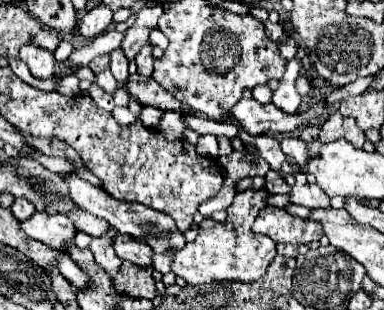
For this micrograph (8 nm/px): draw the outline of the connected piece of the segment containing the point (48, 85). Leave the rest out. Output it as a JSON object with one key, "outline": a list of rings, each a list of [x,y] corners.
{"outline":[[[56,74],[54,78],[50,78],[50,80],[36,80],[36,78],[34,78],[32,86],[34,86],[34,88],[38,88],[38,90],[44,90],[44,92],[52,92],[52,90],[56,90],[56,88],[58,88],[60,78],[62,78],[62,76],[58,76],[58,74]]]}

